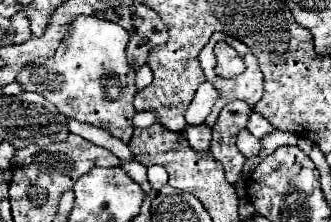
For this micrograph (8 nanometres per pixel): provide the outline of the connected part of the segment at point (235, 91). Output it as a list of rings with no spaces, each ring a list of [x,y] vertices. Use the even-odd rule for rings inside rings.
[[[214,32],[212,38],[208,40],[208,44],[202,48],[198,60],[200,60],[202,70],[206,72],[206,80],[212,82],[214,88],[220,92],[220,100],[214,104],[212,112],[210,112],[208,118],[206,118],[206,126],[210,126],[210,128],[214,126],[216,116],[218,116],[218,112],[220,112],[220,108],[222,108],[224,104],[228,104],[228,102],[232,102],[232,100],[244,100],[244,102],[248,102],[250,106],[254,106],[254,104],[262,98],[262,82],[264,82],[264,80],[262,80],[262,72],[260,72],[260,66],[258,66],[256,56],[252,54],[252,50],[250,50],[244,42],[240,42],[240,40],[232,38],[232,36],[226,36],[226,34],[222,34],[222,32]],[[220,40],[228,42],[228,44],[240,54],[240,58],[246,62],[246,72],[240,74],[240,78],[222,80],[222,78],[218,78],[218,76],[214,74],[214,70],[212,70],[214,64],[210,62],[210,60],[212,60],[212,46],[214,46],[216,42],[220,42]]]

